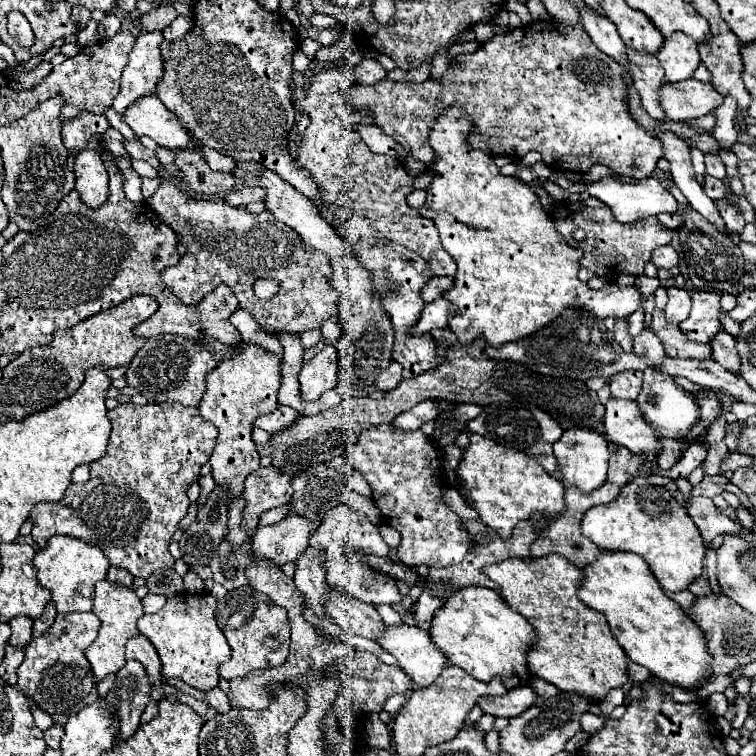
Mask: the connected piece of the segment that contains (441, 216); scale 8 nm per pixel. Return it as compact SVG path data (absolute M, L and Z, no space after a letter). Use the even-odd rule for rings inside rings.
M456 107L446 109L446 113L442 113L440 119L436 121L436 125L432 127L430 145L432 145L434 151L436 151L436 161L434 161L434 165L430 165L430 169L434 171L434 181L428 185L428 189L426 189L428 197L426 197L426 203L424 203L422 209L420 209L420 215L430 217L430 219L434 221L436 229L440 231L442 247L450 253L450 257L452 257L452 259L456 261L456 265L458 265L458 273L456 273L456 277L454 277L454 285L452 285L448 291L444 291L444 295L442 295L444 299L452 301L452 303L458 307L458 313L454 313L454 317L448 319L448 325L450 325L450 329L456 333L458 343L468 345L468 343L472 343L476 337L484 337L488 345L500 347L500 345L510 343L510 341L526 339L526 337L530 337L532 333L540 331L540 329L542 329L544 325L548 325L550 321L554 321L566 307L588 307L588 311L590 311L592 315L600 317L600 319L606 319L606 317L618 319L618 317L628 317L630 313L634 313L634 311L638 309L638 303L640 303L640 293L638 293L634 287L624 287L624 289L620 289L620 287L616 287L616 285L608 285L608 287L602 287L602 289L590 289L588 283L582 283L582 281L578 279L579 261L583 257L582 249L570 247L570 245L566 243L566 239L556 231L556 227L554 227L550 215L540 207L540 201L538 201L538 197L536 197L536 193L534 193L534 189L532 189L530 185L522 183L522 181L516 179L516 177L506 177L506 175L502 175L500 169L494 165L494 157L492 157L490 153L474 151L474 149L468 147L466 137L468 137L468 133L470 133L470 129L472 129L472 117L470 117L468 113L464 113L462 109L456 109Z

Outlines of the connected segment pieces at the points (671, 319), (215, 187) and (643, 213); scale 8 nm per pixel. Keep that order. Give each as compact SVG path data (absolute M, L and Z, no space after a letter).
M668 287L666 289L668 303L666 303L666 321L668 323L682 323L690 313L690 293L680 287Z
M194 149L176 151L176 165L184 171L184 179L188 181L190 189L194 189L196 193L220 197L220 195L232 191L232 187L234 187L232 173L212 171L208 167L208 163L204 161L204 157Z
M602 177L600 181L596 183L586 183L588 187L588 193L596 199L600 199L602 203L606 203L616 221L620 223L632 223L632 221L638 221L638 219L644 219L644 217L652 217L652 215L658 215L658 213L674 213L676 211L676 199L660 185L660 181L656 177L646 177L646 179L640 179L636 183L626 183L622 179L616 179L616 177Z

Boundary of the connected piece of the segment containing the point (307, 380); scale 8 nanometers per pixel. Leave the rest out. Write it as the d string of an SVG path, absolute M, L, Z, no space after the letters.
M324 347L316 357L312 357L298 373L300 393L304 401L316 401L328 389L338 385L338 355L334 347Z

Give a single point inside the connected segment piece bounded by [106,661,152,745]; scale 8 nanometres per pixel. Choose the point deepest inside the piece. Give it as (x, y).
(130, 694)

